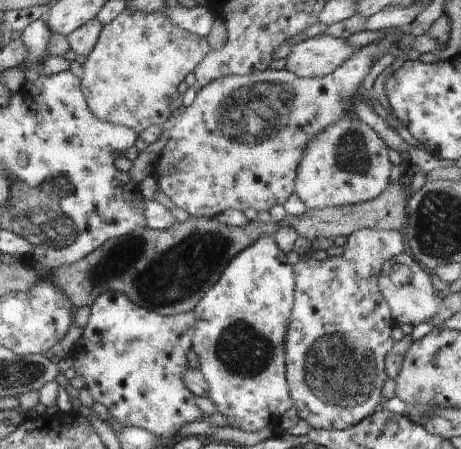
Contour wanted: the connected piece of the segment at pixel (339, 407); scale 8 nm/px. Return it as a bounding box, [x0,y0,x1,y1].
[287,228,406,430]

